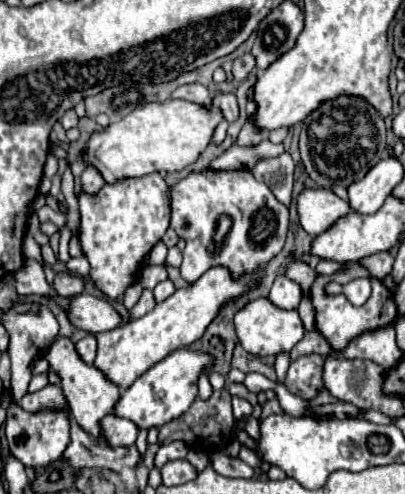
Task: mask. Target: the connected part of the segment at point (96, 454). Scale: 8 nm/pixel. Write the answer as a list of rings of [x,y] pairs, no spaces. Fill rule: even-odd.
[[[70,416],[70,444],[64,450],[64,460],[72,468],[108,468],[114,472],[120,472],[124,466],[134,468],[138,462],[138,450],[136,446],[130,448],[112,448],[106,450],[98,446],[90,434],[86,434]]]

